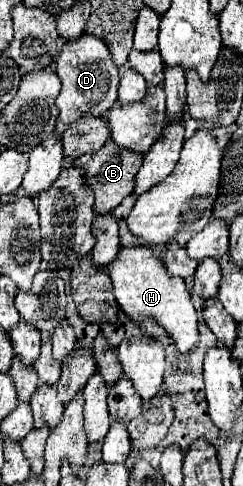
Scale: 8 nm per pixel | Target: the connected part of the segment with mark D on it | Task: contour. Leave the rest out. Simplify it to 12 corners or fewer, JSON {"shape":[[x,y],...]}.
{"shape":[[91,34],[63,46],[55,100],[67,126],[103,118],[117,102],[119,70]]}

